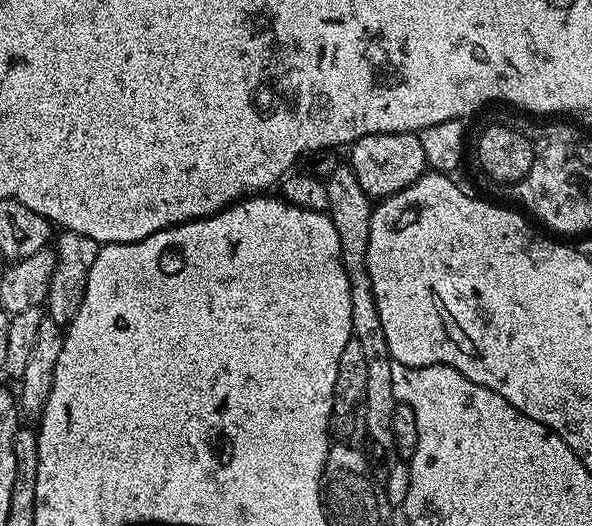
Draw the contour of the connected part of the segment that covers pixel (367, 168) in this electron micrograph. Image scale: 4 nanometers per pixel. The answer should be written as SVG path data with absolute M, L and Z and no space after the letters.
M393 131L360 137L355 143L349 144L349 151L350 168L356 173L356 181L360 181L360 189L364 189L364 193L368 193L372 201L381 201L408 189L408 185L415 183L428 171L424 145L420 145L417 134L412 131Z

